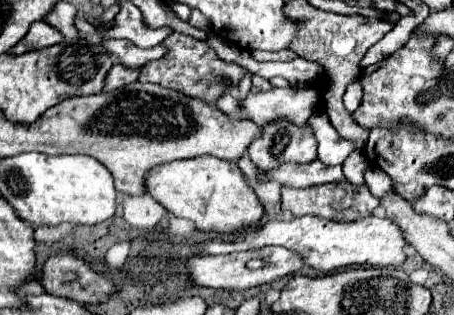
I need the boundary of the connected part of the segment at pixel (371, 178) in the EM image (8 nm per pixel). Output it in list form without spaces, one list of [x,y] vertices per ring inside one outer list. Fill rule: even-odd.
[[[368,168],[364,178],[366,178],[366,184],[368,184],[368,190],[376,198],[384,198],[389,192],[396,192],[394,180],[386,172],[382,172],[380,168]]]

